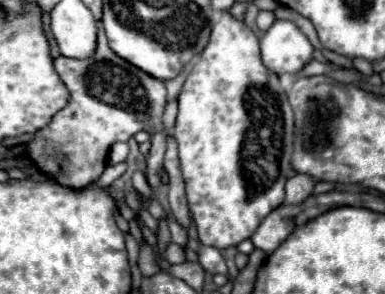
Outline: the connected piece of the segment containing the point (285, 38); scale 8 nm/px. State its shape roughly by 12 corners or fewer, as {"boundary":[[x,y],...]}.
{"boundary":[[275,21],[261,39],[263,63],[297,75],[313,45],[293,21]]}

